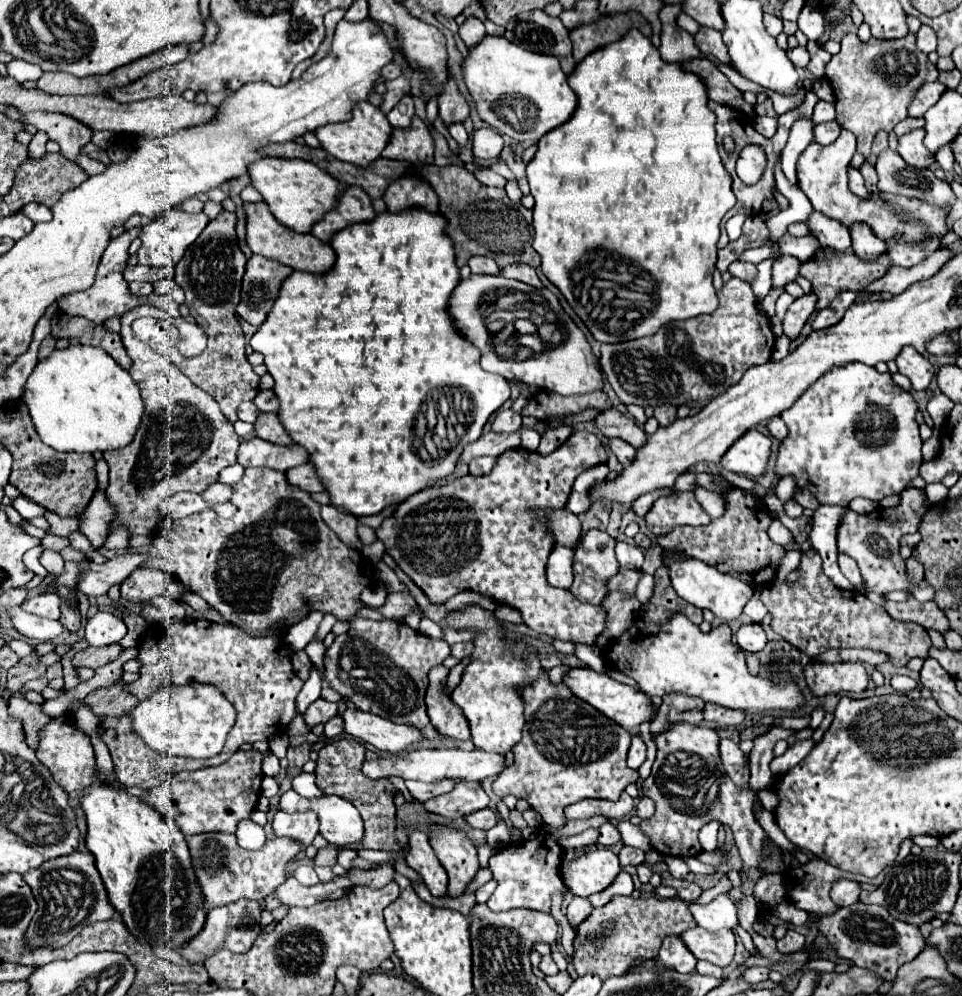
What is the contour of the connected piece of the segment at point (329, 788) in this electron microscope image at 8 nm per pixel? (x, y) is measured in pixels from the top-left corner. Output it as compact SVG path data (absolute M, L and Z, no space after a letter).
M333 739L327 741L325 747L319 751L317 759L317 787L327 795L341 795L347 801L351 801L355 807L361 809L361 817L365 821L365 837L363 847L367 849L381 849L391 851L395 847L395 803L393 793L395 787L385 779L369 779L361 771L361 765L365 761L365 747L355 739Z

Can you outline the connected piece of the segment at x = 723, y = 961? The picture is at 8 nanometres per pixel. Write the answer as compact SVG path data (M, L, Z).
M687 929L683 935L685 945L697 959L711 961L713 965L727 967L733 961L735 953L735 935L733 931L709 933L705 929Z

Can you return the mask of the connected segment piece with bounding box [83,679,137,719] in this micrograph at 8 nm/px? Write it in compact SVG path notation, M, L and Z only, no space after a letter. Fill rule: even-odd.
M119 679L109 687L99 687L97 693L91 691L83 701L91 707L97 719L117 717L117 715L121 717L125 709L137 705L137 699L127 691L127 683L123 683L123 679Z

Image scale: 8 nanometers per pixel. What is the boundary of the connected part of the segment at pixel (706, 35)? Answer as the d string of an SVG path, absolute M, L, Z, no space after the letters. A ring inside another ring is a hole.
M701 27L695 33L695 43L701 49L701 53L717 57L721 63L729 63L729 55L727 55L727 49L725 49L725 43L723 43L719 31L709 29L709 27Z

